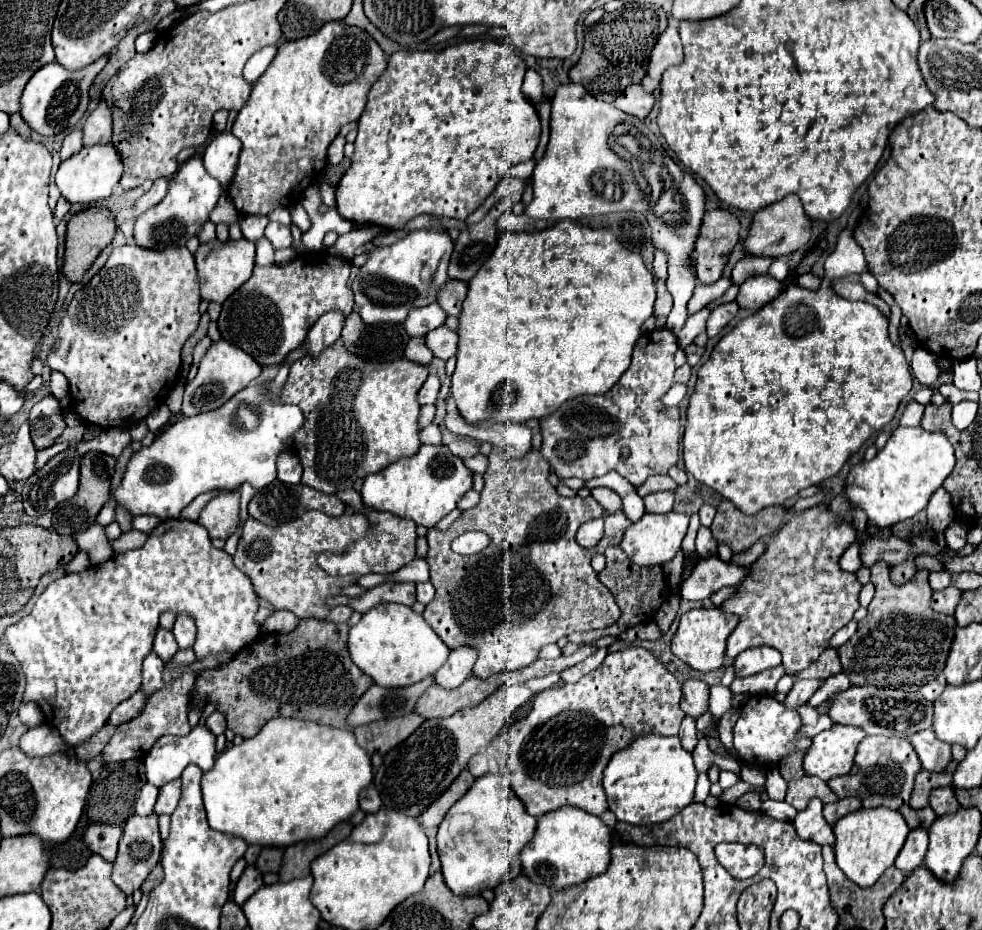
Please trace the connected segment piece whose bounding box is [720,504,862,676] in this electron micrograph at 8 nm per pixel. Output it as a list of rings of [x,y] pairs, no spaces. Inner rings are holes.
[[[826,504],[792,516],[766,542],[764,554],[750,564],[734,596],[720,606],[740,618],[738,628],[728,636],[726,654],[736,658],[752,646],[770,646],[782,654],[782,666],[788,676],[798,676],[808,668],[828,648],[836,630],[848,624],[860,608],[858,594],[862,584],[856,574],[844,572],[838,564],[844,550],[856,540],[856,526],[836,518]]]

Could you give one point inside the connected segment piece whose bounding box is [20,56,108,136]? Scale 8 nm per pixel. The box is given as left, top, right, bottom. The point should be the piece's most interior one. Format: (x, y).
(54, 99)

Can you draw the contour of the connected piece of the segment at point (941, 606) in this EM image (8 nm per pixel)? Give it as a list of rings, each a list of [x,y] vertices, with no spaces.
[[[946,588],[946,590],[934,592],[932,608],[942,614],[954,614],[954,608],[960,602],[960,596],[962,596],[962,592],[958,588]]]

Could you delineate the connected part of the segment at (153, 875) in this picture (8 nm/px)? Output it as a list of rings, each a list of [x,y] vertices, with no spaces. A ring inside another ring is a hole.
[[[156,866],[152,872],[150,872],[150,876],[146,878],[146,882],[142,884],[142,892],[144,894],[148,894],[150,890],[154,890],[160,882],[162,882],[162,878],[164,878],[164,872],[162,872],[162,866]]]

